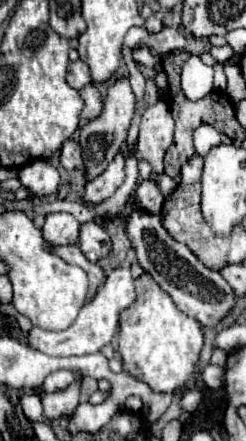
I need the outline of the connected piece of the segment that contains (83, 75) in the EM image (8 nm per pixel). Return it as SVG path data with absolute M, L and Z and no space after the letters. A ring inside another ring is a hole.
M71 61L69 63L69 69L67 69L67 83L73 89L83 89L85 85L93 83L87 63L83 63L83 61Z

